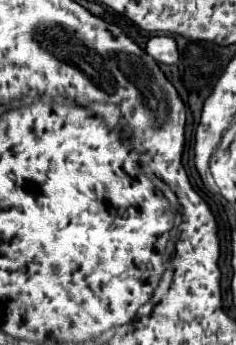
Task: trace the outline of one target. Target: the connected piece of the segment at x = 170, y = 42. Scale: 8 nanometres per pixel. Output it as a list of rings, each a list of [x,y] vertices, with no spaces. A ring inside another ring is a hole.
[[[158,35],[158,37],[152,37],[148,43],[146,43],[146,53],[150,57],[154,57],[158,63],[164,63],[164,65],[174,65],[178,61],[178,49],[176,49],[176,41],[168,35]]]

